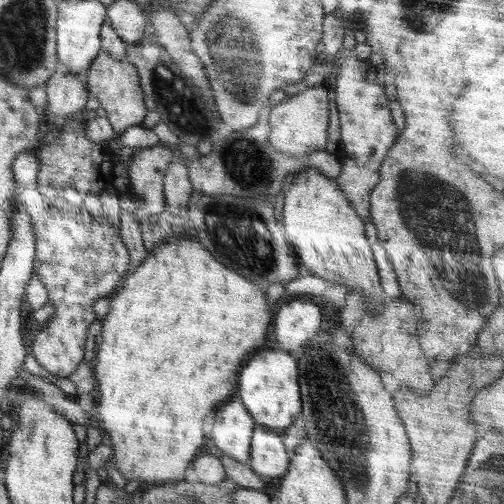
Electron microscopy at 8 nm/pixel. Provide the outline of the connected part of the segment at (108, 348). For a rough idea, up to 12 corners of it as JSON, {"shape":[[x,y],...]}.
{"shape":[[191,235],[111,296],[92,417],[184,480],[266,340],[264,290]]}

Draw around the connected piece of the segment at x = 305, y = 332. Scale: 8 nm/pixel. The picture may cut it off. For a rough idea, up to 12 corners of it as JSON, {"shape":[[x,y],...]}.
{"shape":[[294,298],[278,310],[276,340],[300,350],[316,335],[320,304]]}

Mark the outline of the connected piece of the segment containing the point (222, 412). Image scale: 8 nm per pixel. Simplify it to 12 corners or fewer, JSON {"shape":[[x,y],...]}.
{"shape":[[240,400],[216,412],[212,440],[248,464],[252,415]]}

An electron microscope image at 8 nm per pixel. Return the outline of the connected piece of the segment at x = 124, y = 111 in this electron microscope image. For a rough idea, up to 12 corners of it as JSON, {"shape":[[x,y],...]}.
{"shape":[[100,52],[84,80],[118,134],[148,110],[132,63]]}

